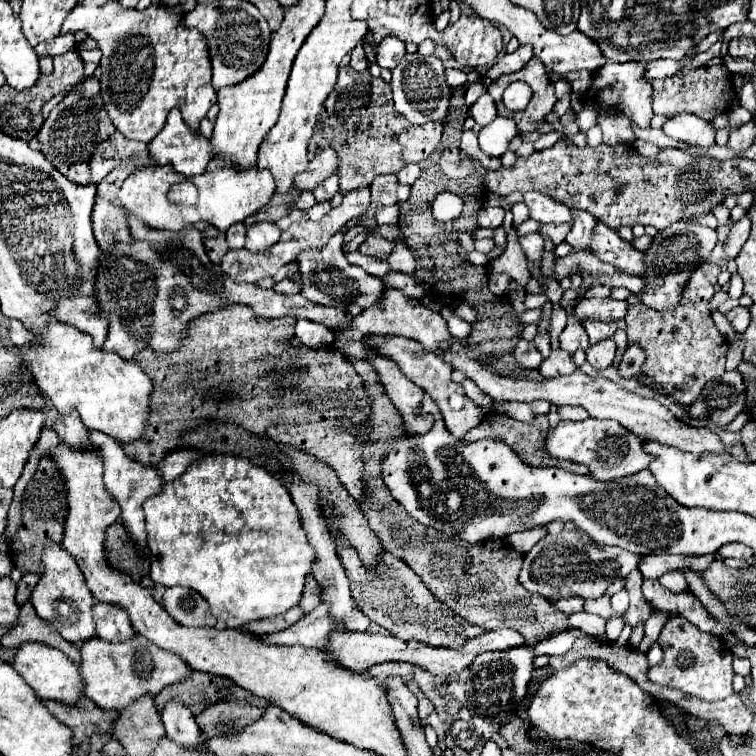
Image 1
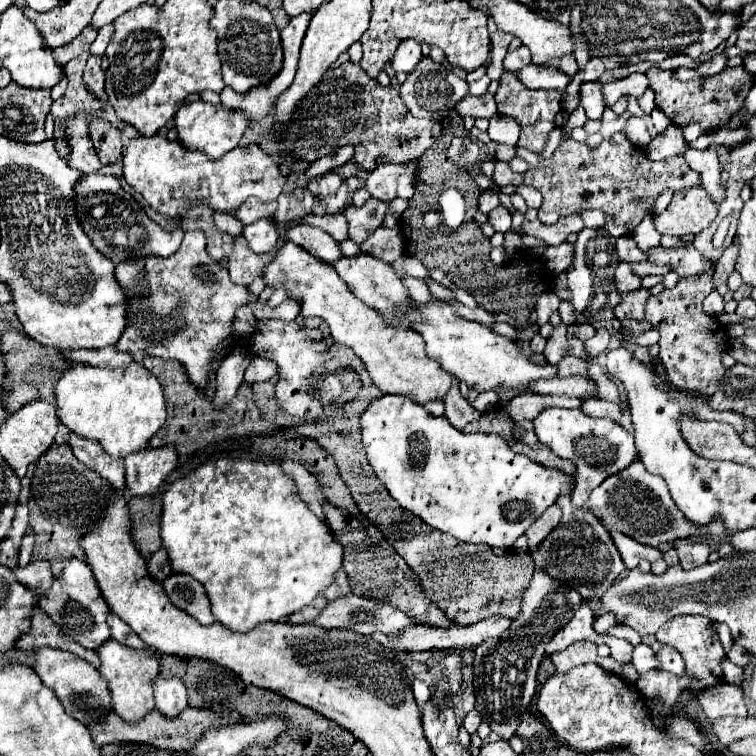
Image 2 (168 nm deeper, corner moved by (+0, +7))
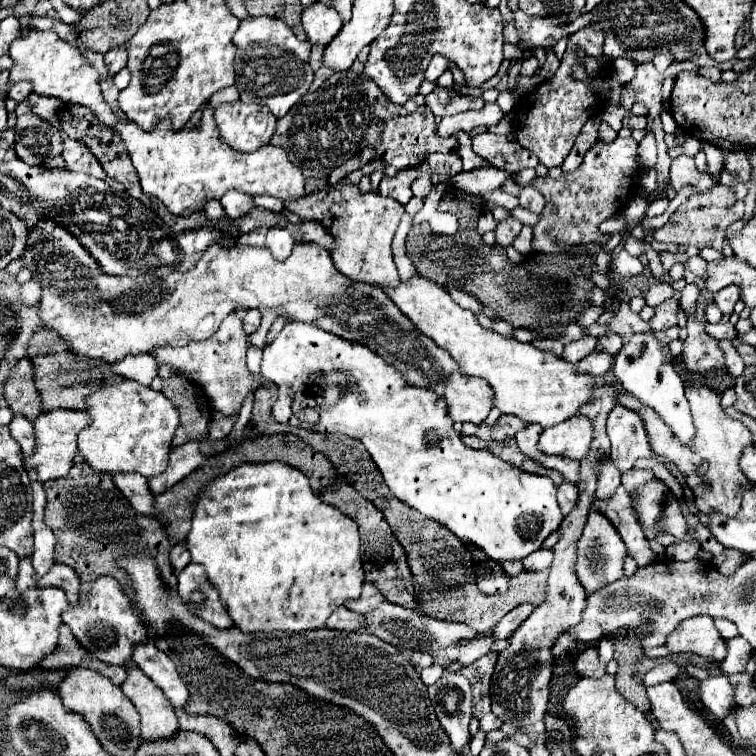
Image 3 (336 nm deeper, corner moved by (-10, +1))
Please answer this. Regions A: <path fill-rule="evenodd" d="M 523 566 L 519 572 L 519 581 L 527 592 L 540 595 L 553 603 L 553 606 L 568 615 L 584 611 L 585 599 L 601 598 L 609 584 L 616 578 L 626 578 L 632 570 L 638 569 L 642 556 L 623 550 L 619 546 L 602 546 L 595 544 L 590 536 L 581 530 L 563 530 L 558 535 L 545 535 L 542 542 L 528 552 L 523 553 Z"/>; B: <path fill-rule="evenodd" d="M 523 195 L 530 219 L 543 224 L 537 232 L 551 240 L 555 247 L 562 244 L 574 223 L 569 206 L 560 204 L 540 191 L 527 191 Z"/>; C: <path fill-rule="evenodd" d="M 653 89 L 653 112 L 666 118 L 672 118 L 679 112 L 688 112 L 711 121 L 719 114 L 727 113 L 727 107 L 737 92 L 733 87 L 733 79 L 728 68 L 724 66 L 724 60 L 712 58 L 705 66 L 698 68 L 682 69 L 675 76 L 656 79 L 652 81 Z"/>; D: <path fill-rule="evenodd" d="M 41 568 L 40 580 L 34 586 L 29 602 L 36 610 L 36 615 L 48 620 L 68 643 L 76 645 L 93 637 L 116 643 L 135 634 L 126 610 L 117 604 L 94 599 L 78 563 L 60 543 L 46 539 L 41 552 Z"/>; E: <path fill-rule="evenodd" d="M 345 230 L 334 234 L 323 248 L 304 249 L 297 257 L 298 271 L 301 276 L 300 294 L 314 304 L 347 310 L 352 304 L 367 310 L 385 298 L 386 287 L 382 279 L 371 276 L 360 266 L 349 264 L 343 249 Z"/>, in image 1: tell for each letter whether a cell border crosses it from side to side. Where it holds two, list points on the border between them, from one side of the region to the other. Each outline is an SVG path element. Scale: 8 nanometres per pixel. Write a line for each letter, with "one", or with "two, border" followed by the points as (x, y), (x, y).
A: two, border (584, 599), (578, 596), (568, 596), (560, 598), (553, 603)
B: two, border (543, 224), (567, 222), (570, 225)
C: one
D: two, border (95, 600), (90, 608), (95, 636)
E: one

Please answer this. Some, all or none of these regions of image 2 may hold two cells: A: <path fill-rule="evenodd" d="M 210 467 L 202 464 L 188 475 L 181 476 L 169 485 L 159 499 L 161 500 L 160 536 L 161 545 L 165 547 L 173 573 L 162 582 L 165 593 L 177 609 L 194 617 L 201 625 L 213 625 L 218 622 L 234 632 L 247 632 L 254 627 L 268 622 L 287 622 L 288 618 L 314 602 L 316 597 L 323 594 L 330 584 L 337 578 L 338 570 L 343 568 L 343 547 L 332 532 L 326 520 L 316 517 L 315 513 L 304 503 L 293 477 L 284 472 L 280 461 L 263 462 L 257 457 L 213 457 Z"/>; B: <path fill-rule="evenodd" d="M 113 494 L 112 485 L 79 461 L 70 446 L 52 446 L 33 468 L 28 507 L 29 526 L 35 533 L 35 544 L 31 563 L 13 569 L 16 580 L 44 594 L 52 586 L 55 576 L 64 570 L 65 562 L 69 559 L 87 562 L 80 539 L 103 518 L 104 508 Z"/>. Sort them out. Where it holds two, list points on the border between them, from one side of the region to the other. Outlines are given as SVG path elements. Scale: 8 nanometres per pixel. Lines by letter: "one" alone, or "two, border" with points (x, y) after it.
A: two, border (173, 572), (188, 574), (200, 583), (207, 594), (211, 613), (216, 621)
B: two, border (31, 562), (33, 560), (45, 559), (55, 575)

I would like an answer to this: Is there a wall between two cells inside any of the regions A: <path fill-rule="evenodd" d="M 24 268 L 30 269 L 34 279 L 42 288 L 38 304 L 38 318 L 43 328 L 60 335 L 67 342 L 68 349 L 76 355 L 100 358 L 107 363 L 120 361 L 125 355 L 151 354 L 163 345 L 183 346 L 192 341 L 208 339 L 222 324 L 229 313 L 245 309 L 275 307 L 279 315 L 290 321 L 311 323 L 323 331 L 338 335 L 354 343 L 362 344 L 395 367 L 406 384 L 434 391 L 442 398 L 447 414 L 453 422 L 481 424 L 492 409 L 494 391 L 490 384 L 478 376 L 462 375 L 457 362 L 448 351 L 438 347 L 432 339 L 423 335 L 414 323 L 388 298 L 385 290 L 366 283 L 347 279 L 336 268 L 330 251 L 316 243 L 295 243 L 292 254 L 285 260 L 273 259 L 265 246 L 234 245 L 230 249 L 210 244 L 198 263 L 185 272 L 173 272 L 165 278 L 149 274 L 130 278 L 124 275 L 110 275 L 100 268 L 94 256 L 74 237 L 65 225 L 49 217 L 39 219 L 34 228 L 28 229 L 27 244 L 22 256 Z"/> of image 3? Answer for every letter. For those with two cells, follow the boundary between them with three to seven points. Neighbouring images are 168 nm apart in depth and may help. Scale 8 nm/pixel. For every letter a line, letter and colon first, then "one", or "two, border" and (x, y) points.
A: one

